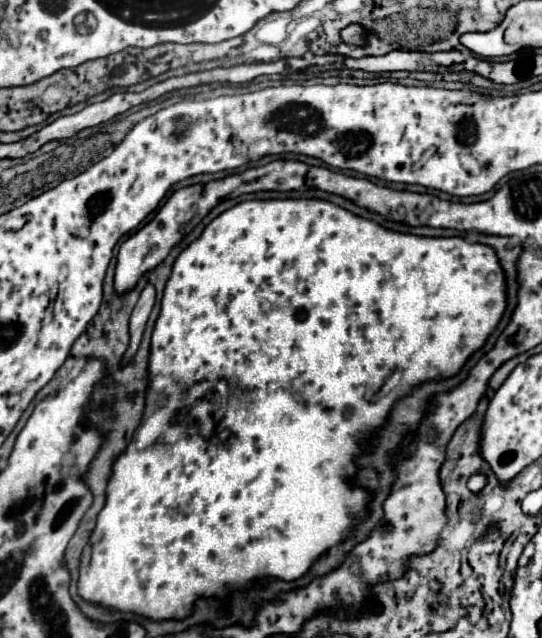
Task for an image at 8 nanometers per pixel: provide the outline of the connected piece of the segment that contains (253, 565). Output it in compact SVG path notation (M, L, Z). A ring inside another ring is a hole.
M253 199L253 201L243 201L243 203L235 205L233 209L221 213L217 219L213 219L213 221L207 225L207 229L203 231L203 235L201 235L197 241L193 241L187 249L181 251L181 255L177 257L177 261L175 261L175 265L173 265L171 277L169 277L169 281L167 281L167 287L165 287L165 293L163 293L163 301L161 301L161 313L159 313L159 319L157 319L157 323L155 323L153 337L151 337L149 371L151 371L151 375L167 375L167 377L171 377L177 387L171 387L171 389L169 389L168 402L167 395L163 395L163 393L159 393L155 399L147 395L143 419L133 436L133 443L139 451L137 451L137 449L127 449L127 451L115 461L115 465L113 465L113 475L111 475L109 485L107 485L107 503L105 503L103 511L101 511L99 517L97 517L97 527L95 527L95 531L93 531L95 537L91 539L91 545L87 547L87 551L85 551L85 555L83 555L83 561L81 561L79 595L81 595L83 599L87 599L87 601L93 601L93 603L99 603L99 605L105 605L105 607L113 607L113 609L119 609L119 611L133 611L133 613L139 613L139 615L145 615L145 617L151 617L151 619L183 619L185 615L191 613L193 601L195 601L197 597L201 597L201 595L205 595L205 597L207 597L207 595L225 597L227 589L231 589L231 587L247 587L247 585L251 585L251 581L255 581L257 577L265 577L265 575L273 575L273 577L279 577L279 579L283 579L283 581L293 581L293 579L303 577L303 575L309 571L309 567L313 565L313 561L315 561L319 555L323 555L329 547L333 547L333 545L337 545L339 541L343 541L345 535L349 533L349 529L353 527L353 523L359 521L359 519L363 519L365 513L367 513L369 493L367 493L365 489L359 489L359 487L351 489L351 487L347 485L347 479L355 475L353 457L359 453L359 443L361 443L367 435L371 435L379 425L383 425L383 421L385 421L385 417L389 415L393 403L395 403L399 397L407 395L413 385L417 385L417 383L421 383L421 381L439 379L439 377L449 377L449 375L457 373L457 371L463 367L463 363L469 359L469 355L475 353L479 347L483 347L483 343L487 341L487 337L491 335L491 331L497 327L497 323L499 323L499 319L501 319L501 315L503 315L503 311L505 311L505 273L503 273L503 269L501 269L501 265L499 265L499 259L497 259L495 251L493 251L489 245L467 243L467 241L461 239L461 237L415 237L415 235L395 233L395 231L383 229L383 227L377 225L375 221L357 217L357 215L353 215L353 213L349 213L349 211L345 211L345 209L337 207L337 205L333 205L333 203L317 201L317 199L269 199L269 201ZM295 287L301 287L301 289L299 289L301 295L297 295L297 297L293 295L293 297L291 297L287 291L289 291L289 289L295 289ZM219 381L227 381L227 385L229 385L229 389L231 389L231 395L229 395L229 399L223 403L223 409L215 411L215 415L213 415L215 421L217 421L217 431L219 431L219 429L231 429L231 437L229 437L227 441L223 441L223 443L219 443L219 445L213 445L213 443L209 443L207 437L195 435L195 431L191 429L191 431L189 431L185 437L181 437L181 439L180 437L166 437L169 443L177 442L175 445L154 443L161 434L165 436L171 435L171 432L173 434L173 429L169 429L170 420L176 414L175 412L182 408L184 402L185 409L189 409L189 407L193 407L193 405L197 405L197 403L201 403L201 401L211 401L211 399L215 397L215 385L217 385ZM152 400L153 403L149 405L151 411L157 409L157 407L161 408L157 409L152 414L148 414L148 404Z

